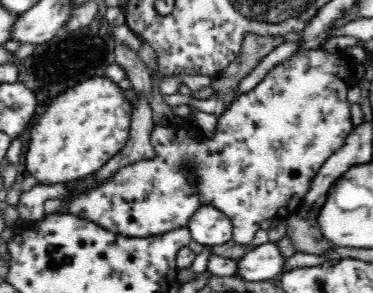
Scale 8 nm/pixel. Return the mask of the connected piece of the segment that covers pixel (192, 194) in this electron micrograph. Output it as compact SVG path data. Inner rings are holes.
M322 48L295 54L275 65L252 90L236 96L217 116L218 125L210 139L204 137L193 121L188 122L192 125L184 124L180 114L176 123L168 127L155 126L152 130L153 157L121 168L109 176L109 180L101 180L101 184L89 188L87 192L74 194L70 183L37 184L21 193L16 209L24 221L39 221L45 214L45 200L58 198L67 203L69 214L91 220L116 235L148 237L185 228L199 208L215 207L230 218L233 242L250 244L263 220L278 217L286 220L298 213L303 196L307 194L318 170L345 144L345 139L354 128L347 90L357 84L353 78L355 65L347 60L343 50L333 55ZM184 163L196 167L196 183L193 185L183 175L181 169Z

